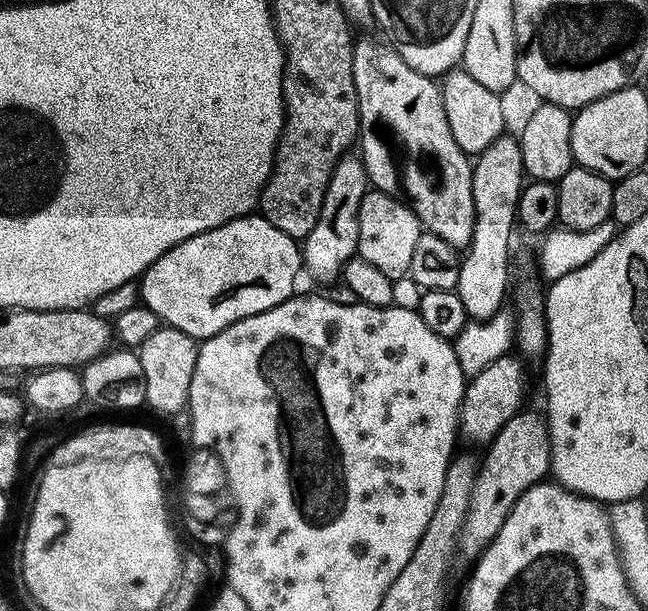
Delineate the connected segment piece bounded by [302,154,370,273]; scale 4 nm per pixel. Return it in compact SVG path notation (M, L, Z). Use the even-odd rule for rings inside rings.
M356 154L341 156L333 170L325 200L318 214L313 230L302 241L302 264L312 272L336 272L343 269L344 263L357 255L359 246L359 207L363 196L370 191L368 175L363 159Z

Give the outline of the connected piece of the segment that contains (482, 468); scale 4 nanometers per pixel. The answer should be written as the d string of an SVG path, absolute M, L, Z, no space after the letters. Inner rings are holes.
M521 410L516 413L502 430L498 430L492 443L487 445L488 452L478 464L476 476L476 495L474 497L474 520L480 524L499 526L506 522L514 502L530 490L530 486L541 483L552 471L552 447L548 437L548 421L536 412Z

